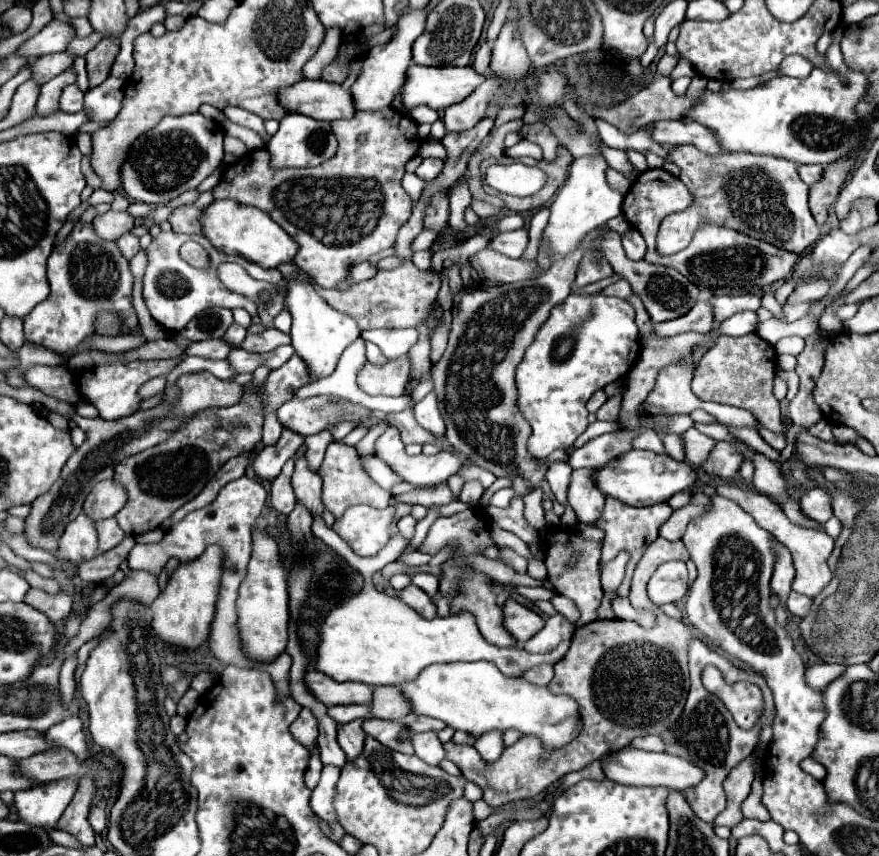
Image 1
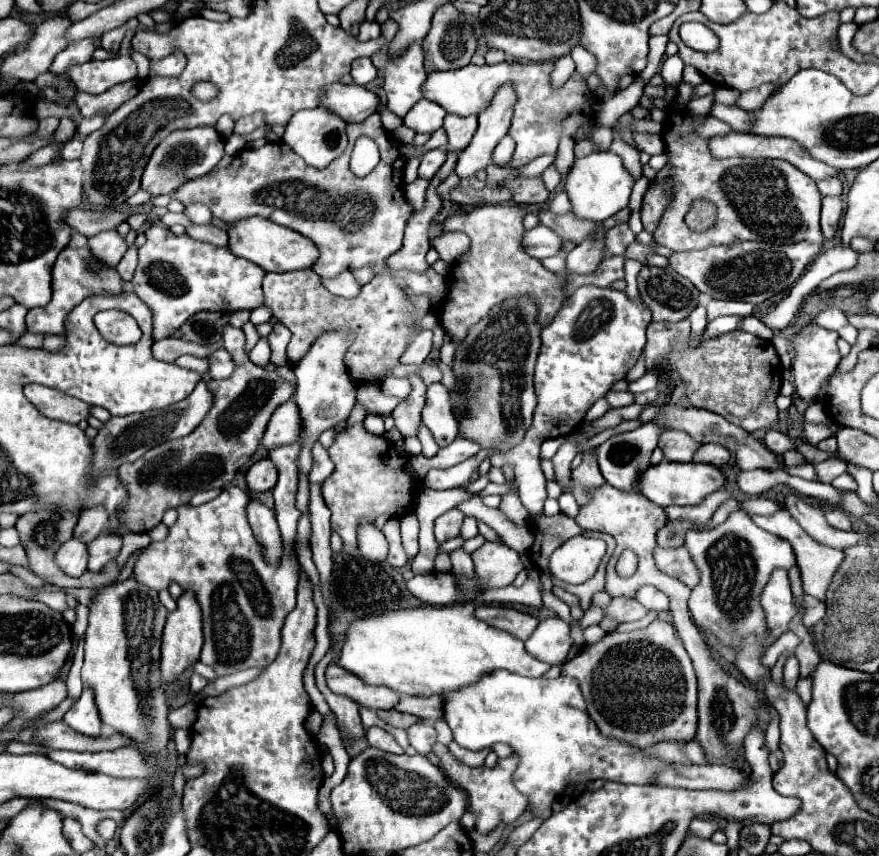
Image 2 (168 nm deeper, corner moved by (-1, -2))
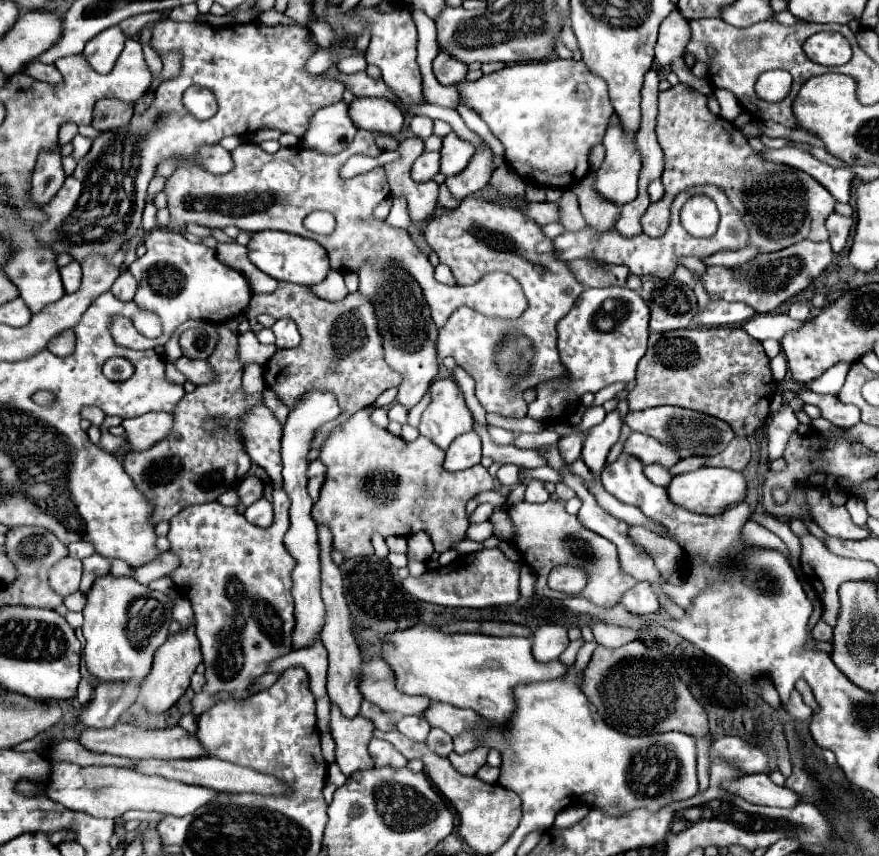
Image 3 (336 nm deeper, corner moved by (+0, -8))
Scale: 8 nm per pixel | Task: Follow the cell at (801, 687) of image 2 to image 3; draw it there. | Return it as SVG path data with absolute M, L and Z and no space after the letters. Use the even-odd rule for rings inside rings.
M797 691L791 693L791 699L787 703L787 711L789 711L789 715L793 715L799 721L807 721L813 715L813 709L803 703L803 699L801 699L801 695Z

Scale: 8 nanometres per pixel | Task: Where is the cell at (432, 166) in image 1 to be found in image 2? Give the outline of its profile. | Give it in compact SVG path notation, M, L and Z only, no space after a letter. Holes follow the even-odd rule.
M432 149L432 151L424 153L420 169L418 169L418 177L432 179L436 175L436 171L444 165L444 161L446 161L446 153L440 149Z

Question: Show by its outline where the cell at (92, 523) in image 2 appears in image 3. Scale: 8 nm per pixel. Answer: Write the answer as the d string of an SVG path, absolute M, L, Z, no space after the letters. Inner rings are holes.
M77 541L77 543L69 545L69 557L85 559L85 557L89 557L93 553L95 553L95 547L89 541Z

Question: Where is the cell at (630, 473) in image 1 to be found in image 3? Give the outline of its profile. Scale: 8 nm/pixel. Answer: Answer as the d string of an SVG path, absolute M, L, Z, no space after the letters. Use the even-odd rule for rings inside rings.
M701 467L691 473L675 475L671 479L671 483L667 485L667 495L675 505L679 505L691 513L719 515L729 505L745 499L745 479L739 471L731 471L731 469L723 469L723 467L721 469L719 467Z

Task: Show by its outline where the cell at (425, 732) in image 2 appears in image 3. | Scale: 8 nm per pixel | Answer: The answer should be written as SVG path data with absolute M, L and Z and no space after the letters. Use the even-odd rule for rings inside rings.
M409 715L409 717L399 719L397 729L399 729L407 739L417 741L417 743L425 743L425 741L427 741L427 735L429 735L429 731L431 731L429 723L427 723L423 717L417 717L417 715Z

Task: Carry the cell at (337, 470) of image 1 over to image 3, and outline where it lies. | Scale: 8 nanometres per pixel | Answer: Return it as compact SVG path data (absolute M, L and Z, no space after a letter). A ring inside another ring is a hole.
M361 409L357 411L349 421L339 425L325 445L321 447L319 459L327 467L327 477L321 487L321 497L313 505L313 519L317 523L325 523L331 527L333 533L333 547L339 549L347 559L359 557L359 555L373 555L371 545L371 533L379 531L383 537L399 535L407 537L417 531L427 531L431 535L431 541L435 545L437 553L443 553L451 549L451 545L465 537L465 531L469 527L465 505L467 501L481 493L493 489L495 481L489 475L489 471L483 465L473 465L465 471L449 473L445 471L443 459L445 451L435 447L427 437L417 437L413 443L405 443L399 437L393 437L389 431L379 429L371 423L371 411L373 409Z

